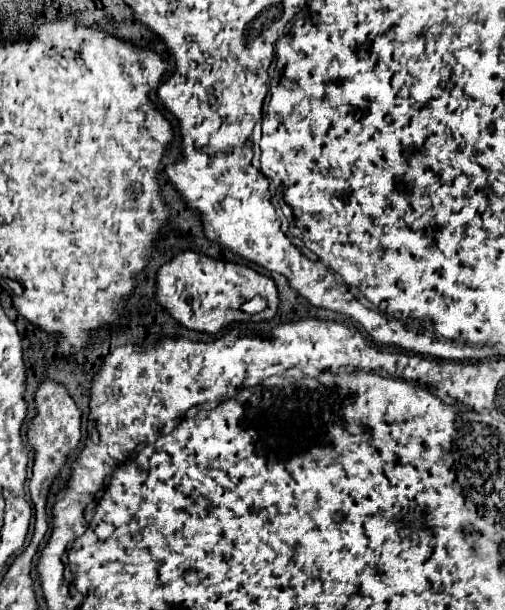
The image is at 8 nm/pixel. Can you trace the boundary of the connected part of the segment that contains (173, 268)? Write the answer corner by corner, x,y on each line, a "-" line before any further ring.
192,251
180,253
158,271
156,279
156,299
168,313
188,329
218,333
222,327
238,321
240,305
248,299
259,295
268,301
268,309
258,317
260,321
268,321
278,311
278,291
270,277
256,273
254,269
238,263
216,261
206,255
198,255

